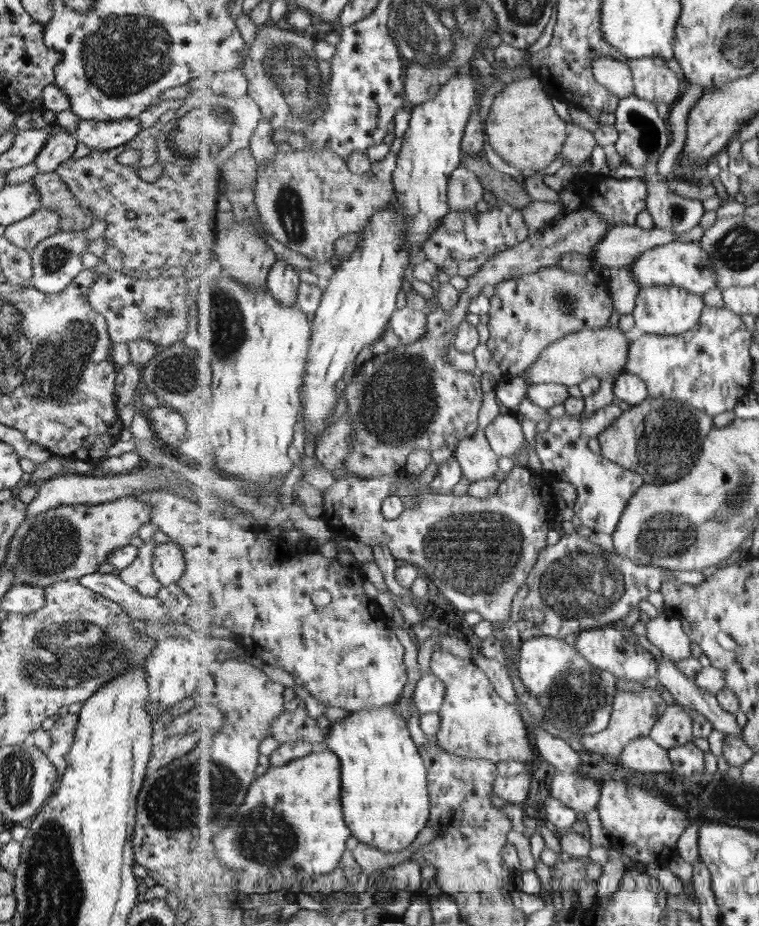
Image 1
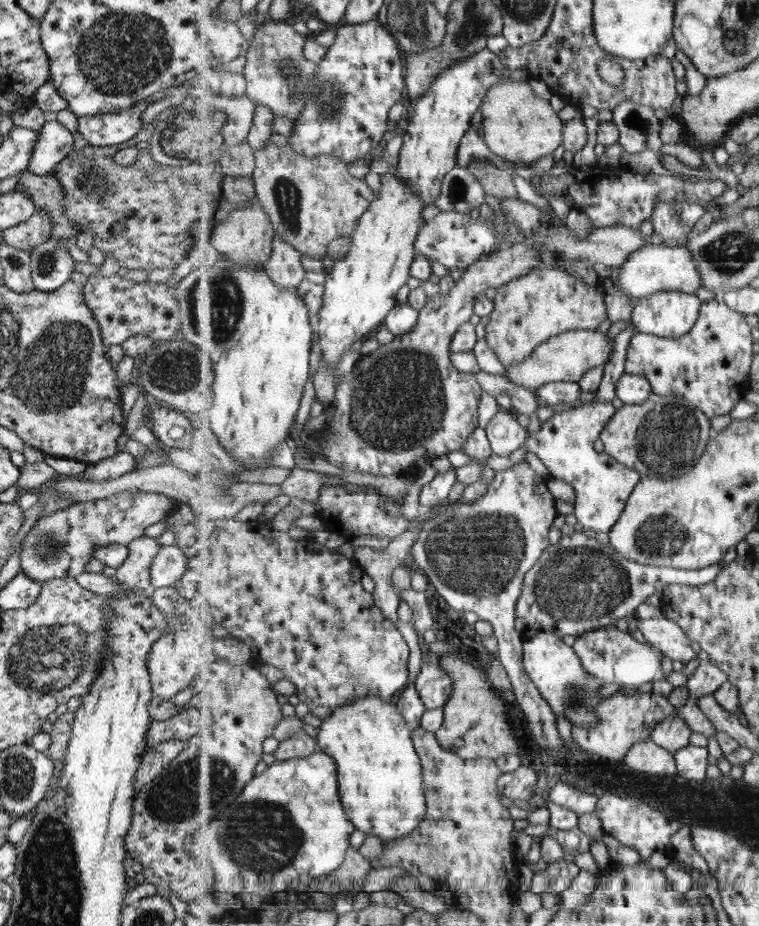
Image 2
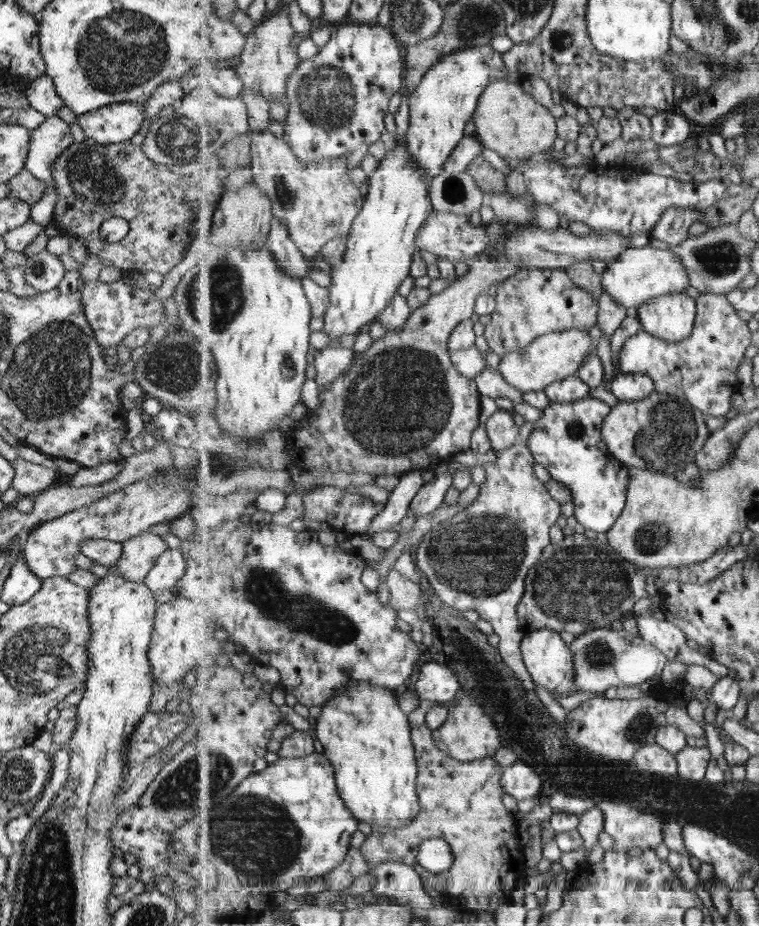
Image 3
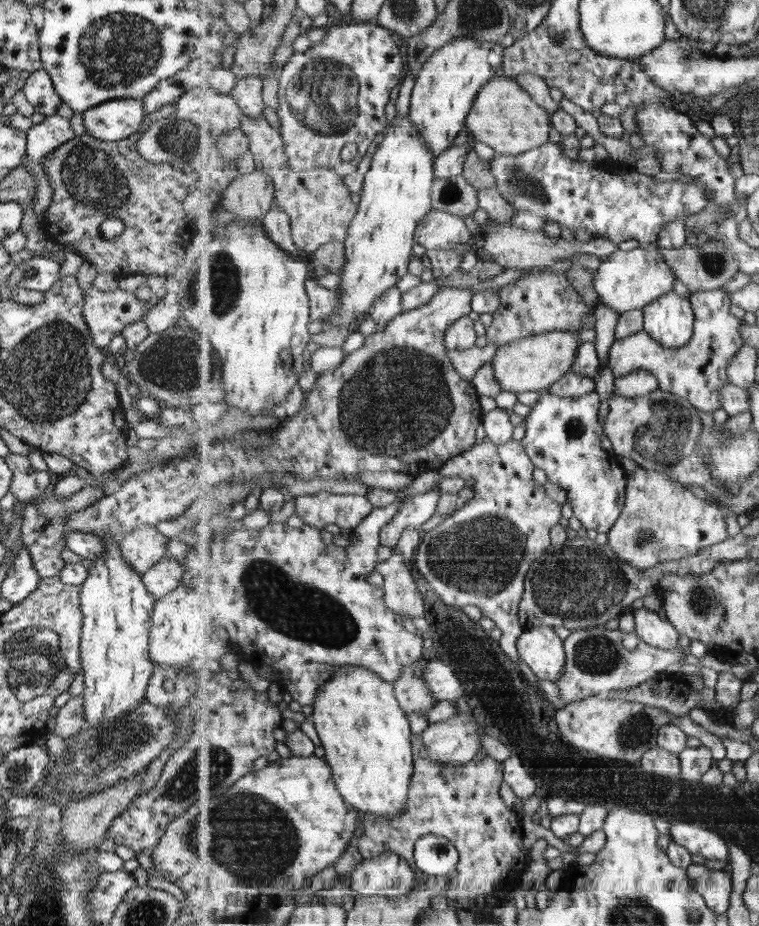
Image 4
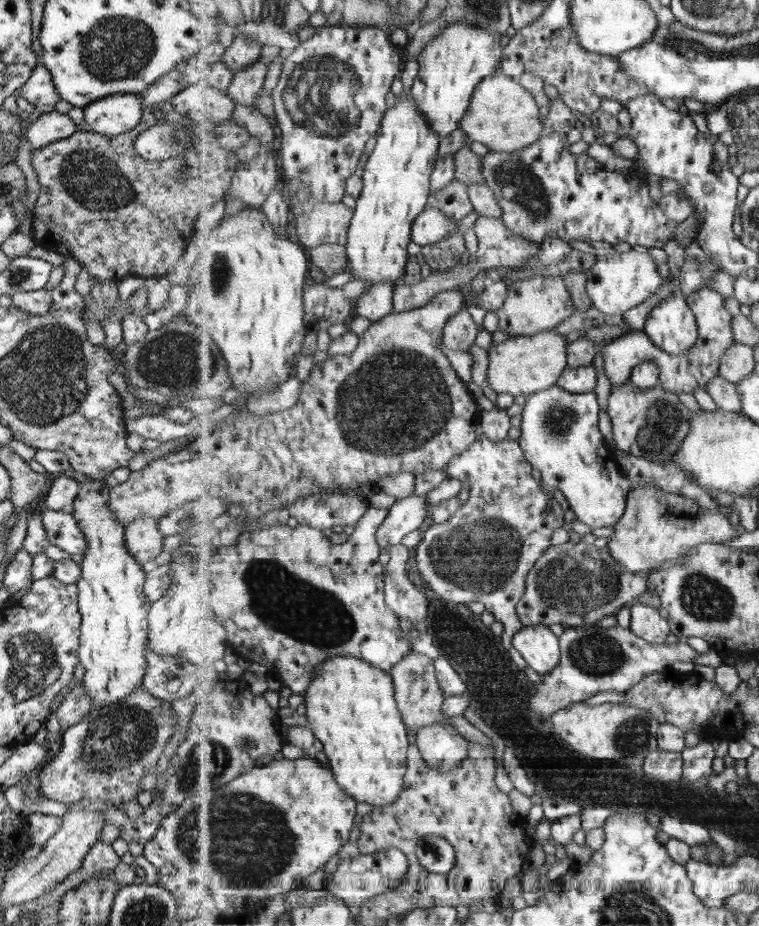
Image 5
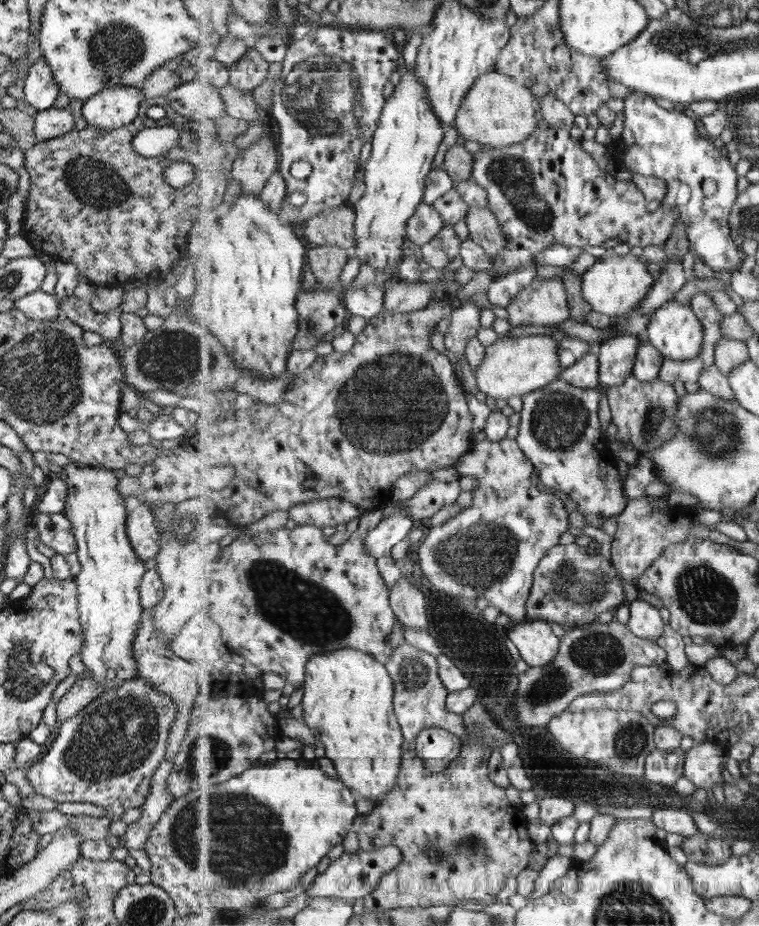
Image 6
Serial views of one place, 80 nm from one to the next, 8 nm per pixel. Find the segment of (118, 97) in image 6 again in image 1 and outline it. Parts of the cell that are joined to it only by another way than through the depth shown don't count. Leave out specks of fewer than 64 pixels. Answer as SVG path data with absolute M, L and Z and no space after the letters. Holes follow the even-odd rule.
M138 117L121 120L80 120L74 137L90 150L104 151L129 142L141 129Z

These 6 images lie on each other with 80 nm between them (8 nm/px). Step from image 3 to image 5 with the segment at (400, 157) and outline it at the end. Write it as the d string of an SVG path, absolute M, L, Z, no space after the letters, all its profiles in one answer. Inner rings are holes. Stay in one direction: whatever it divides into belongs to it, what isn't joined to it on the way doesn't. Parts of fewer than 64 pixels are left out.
M412 88L407 94L400 94L400 97L396 99L396 105L394 107L388 108L386 110L386 115L382 120L382 128L376 136L376 145L374 150L370 153L368 161L363 170L363 188L360 192L360 196L356 200L356 208L354 212L354 219L351 222L349 233L348 233L348 243L345 247L347 250L348 257L350 258L349 272L351 272L352 280L355 279L365 279L369 281L368 288L383 284L383 283L393 283L397 278L402 278L407 274L407 264L409 264L409 252L407 252L407 246L411 244L412 234L414 231L415 220L419 218L426 211L428 207L430 196L431 196L431 177L433 171L435 170L436 164L439 158L439 135L435 129L424 119L424 114L419 110L417 103L414 99L414 94L412 93Z

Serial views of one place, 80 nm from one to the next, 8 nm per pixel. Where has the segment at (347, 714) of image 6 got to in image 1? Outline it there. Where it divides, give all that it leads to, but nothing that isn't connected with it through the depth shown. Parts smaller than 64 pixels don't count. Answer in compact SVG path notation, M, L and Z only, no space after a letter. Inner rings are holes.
M396 706L350 712L347 718L330 726L324 744L342 760L342 806L344 820L354 837L383 852L401 852L413 844L431 820L430 781L422 754Z

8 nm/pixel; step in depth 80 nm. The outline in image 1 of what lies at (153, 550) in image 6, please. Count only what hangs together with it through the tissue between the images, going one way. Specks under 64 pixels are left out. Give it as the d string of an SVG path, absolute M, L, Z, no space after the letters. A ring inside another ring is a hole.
M137 541L137 556L124 568L119 570L118 577L123 584L142 596L155 597L161 584L158 584L151 568L154 541Z

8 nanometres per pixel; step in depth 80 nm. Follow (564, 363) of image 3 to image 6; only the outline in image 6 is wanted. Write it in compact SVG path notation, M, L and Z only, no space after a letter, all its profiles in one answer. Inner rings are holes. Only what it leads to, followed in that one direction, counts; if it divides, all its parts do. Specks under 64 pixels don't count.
M550 336L501 337L495 344L488 346L483 362L474 372L480 392L496 398L522 397L527 393L546 387L559 378L563 366L558 355L559 342Z

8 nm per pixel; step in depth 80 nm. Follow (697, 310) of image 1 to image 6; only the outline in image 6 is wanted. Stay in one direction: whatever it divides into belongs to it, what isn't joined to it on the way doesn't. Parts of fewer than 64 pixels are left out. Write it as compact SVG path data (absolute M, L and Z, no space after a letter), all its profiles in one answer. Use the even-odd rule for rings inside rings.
M673 300L653 312L648 337L664 358L693 360L702 354L705 331L691 306Z

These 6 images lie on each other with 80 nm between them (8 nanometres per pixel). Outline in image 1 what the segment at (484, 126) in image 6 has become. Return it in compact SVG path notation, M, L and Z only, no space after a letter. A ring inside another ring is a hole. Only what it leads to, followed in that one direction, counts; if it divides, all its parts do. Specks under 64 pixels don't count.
M533 72L530 78L506 84L495 94L484 130L490 146L504 162L521 171L539 171L547 168L555 156L561 154L567 140L567 129L568 122L557 115L542 80Z

